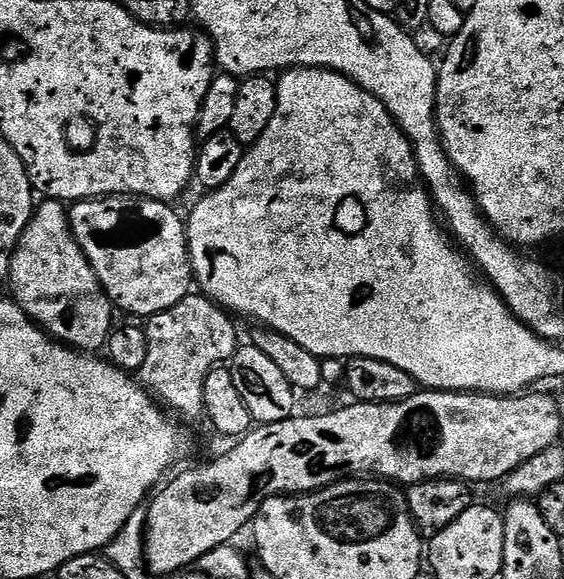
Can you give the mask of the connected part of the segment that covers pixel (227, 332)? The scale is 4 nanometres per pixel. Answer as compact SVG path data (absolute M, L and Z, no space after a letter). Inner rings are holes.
M205 295L185 297L176 307L168 307L168 311L149 317L144 325L148 356L144 358L144 367L136 374L142 388L171 414L201 418L204 379L208 379L213 369L225 366L240 348L233 320L227 310Z

